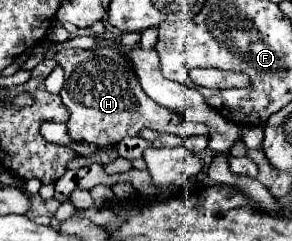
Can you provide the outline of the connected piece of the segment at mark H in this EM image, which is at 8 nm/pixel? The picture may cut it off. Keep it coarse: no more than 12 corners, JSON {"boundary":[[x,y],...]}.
{"boundary":[[115,45],[63,49],[61,101],[73,141],[117,145],[179,119],[141,89]]}

